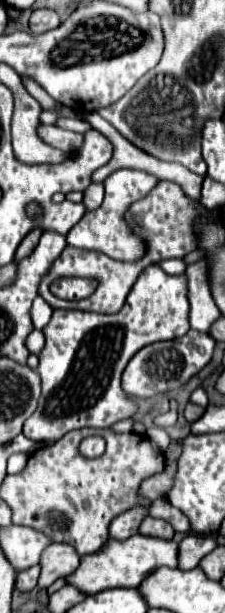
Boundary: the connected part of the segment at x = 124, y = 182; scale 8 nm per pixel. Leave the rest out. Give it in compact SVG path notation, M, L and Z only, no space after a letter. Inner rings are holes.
M122 168L112 172L106 180L104 180L104 188L106 188L106 196L100 208L86 212L84 218L80 220L80 224L76 224L76 228L72 228L66 234L66 242L68 246L74 248L84 248L84 250L98 250L104 252L106 256L112 256L116 260L138 260L140 256L144 256L144 244L140 244L140 238L132 232L128 232L128 224L124 224L124 212L128 210L128 206L140 198L144 198L154 186L156 186L158 178L144 172L144 170L132 170L132 168Z

